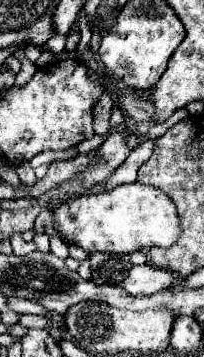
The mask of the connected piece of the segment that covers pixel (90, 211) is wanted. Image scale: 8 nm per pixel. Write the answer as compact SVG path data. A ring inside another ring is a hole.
M140 182L120 184L114 190L86 194L54 210L54 226L88 252L134 252L142 248L170 248L180 236L174 202L154 186Z

